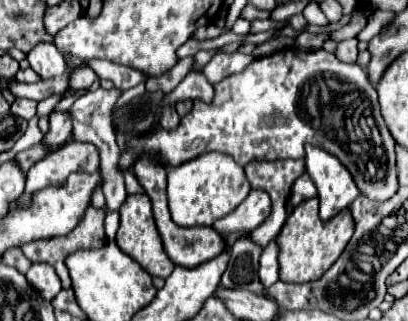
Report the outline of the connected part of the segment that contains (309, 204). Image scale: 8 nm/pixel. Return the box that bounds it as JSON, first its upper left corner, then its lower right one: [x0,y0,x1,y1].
[277,198,355,284]

